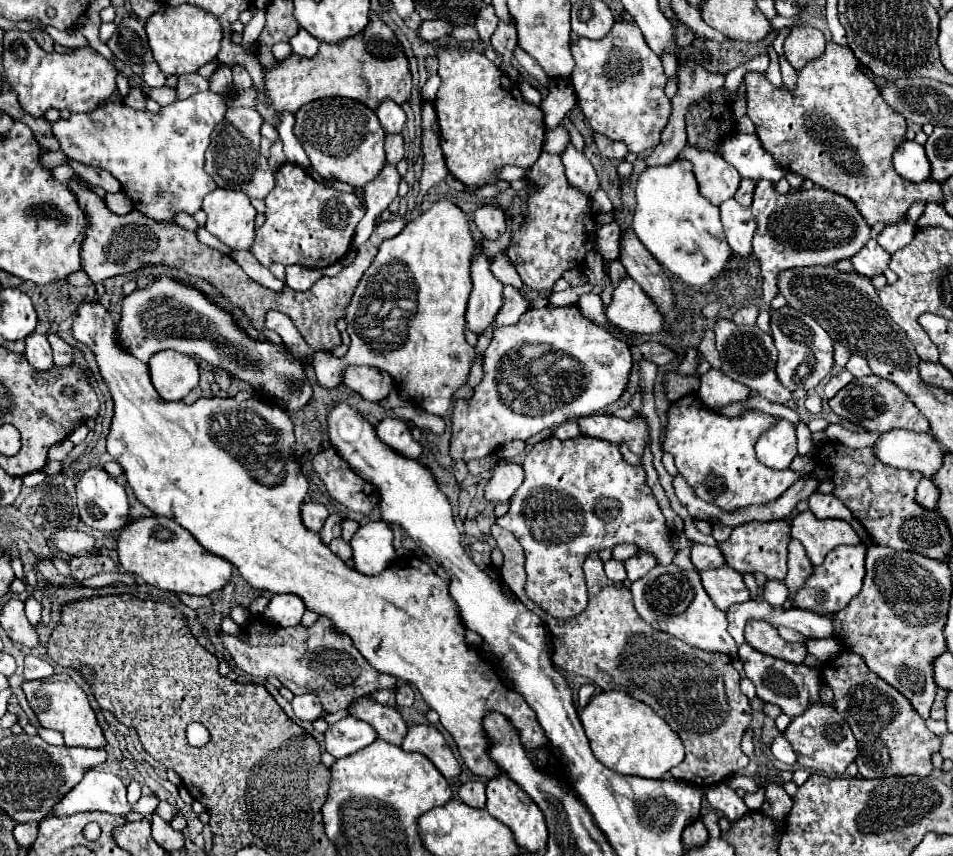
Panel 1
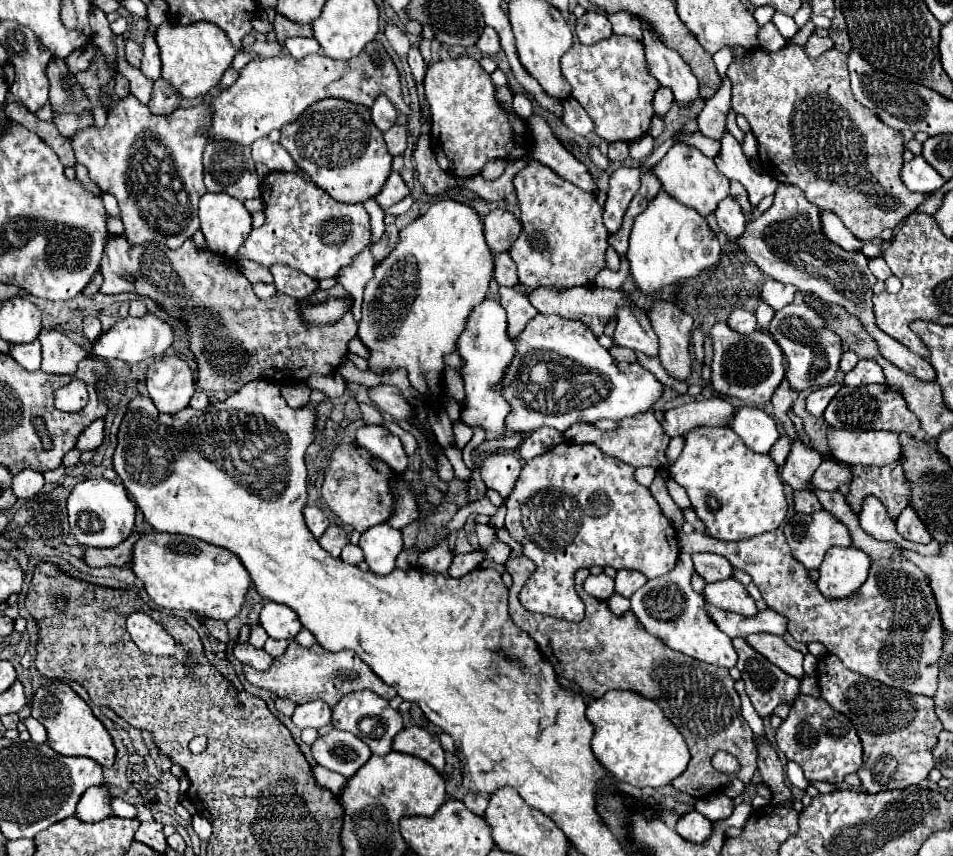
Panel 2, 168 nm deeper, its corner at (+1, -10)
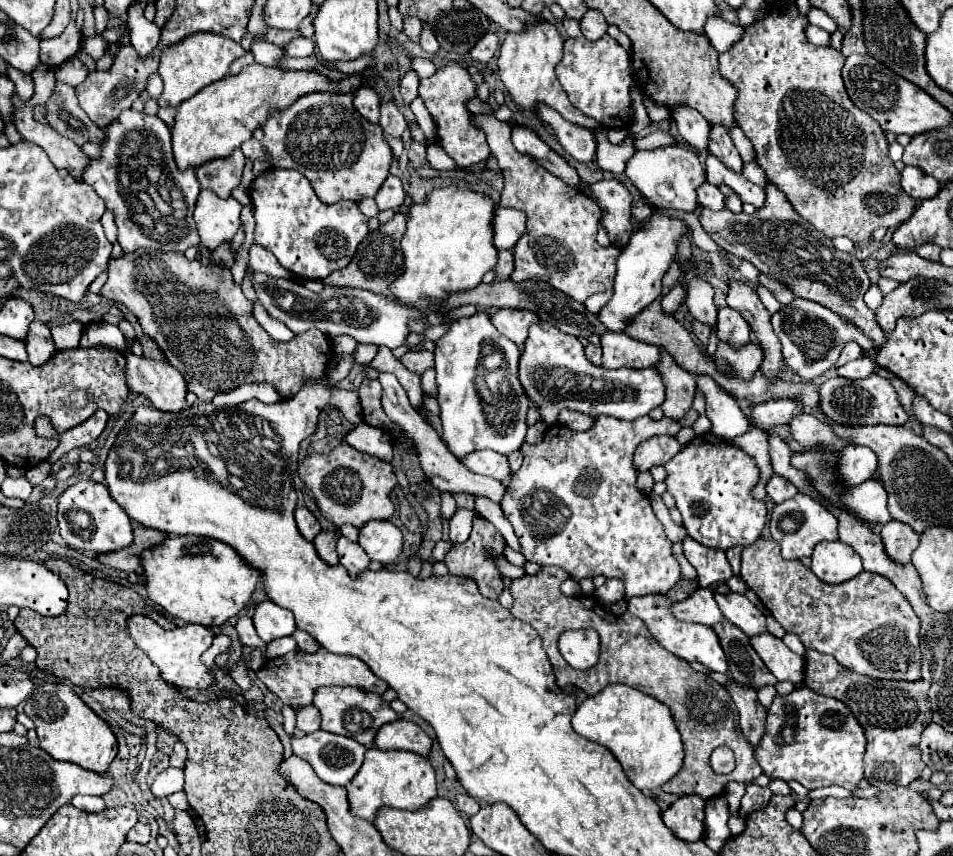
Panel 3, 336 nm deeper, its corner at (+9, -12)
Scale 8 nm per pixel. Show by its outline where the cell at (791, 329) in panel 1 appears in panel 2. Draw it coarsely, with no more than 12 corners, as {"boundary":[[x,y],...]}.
{"boundary":[[804,302],[768,328],[794,390],[828,386],[842,342]]}

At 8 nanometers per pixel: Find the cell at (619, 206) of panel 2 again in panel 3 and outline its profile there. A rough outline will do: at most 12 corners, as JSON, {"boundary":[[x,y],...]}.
{"boundary":[[618,178],[590,186],[610,244],[624,248],[632,194]]}

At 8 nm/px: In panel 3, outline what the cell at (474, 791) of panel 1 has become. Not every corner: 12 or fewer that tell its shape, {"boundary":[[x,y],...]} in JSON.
{"boundary":[[468,794],[456,798],[458,810],[474,816],[480,804]]}

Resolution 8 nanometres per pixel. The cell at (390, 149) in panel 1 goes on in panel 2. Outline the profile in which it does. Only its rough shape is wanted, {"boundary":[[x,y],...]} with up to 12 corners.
{"boundary":[[396,122],[384,132],[392,156],[402,154],[408,144],[406,124]]}

